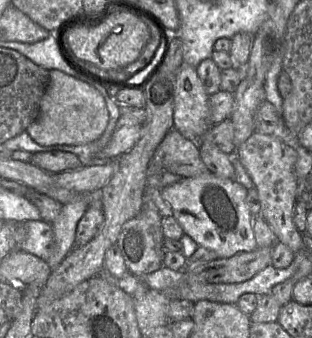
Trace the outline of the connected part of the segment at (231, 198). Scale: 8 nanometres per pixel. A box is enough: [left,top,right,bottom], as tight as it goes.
[161,172,257,258]

